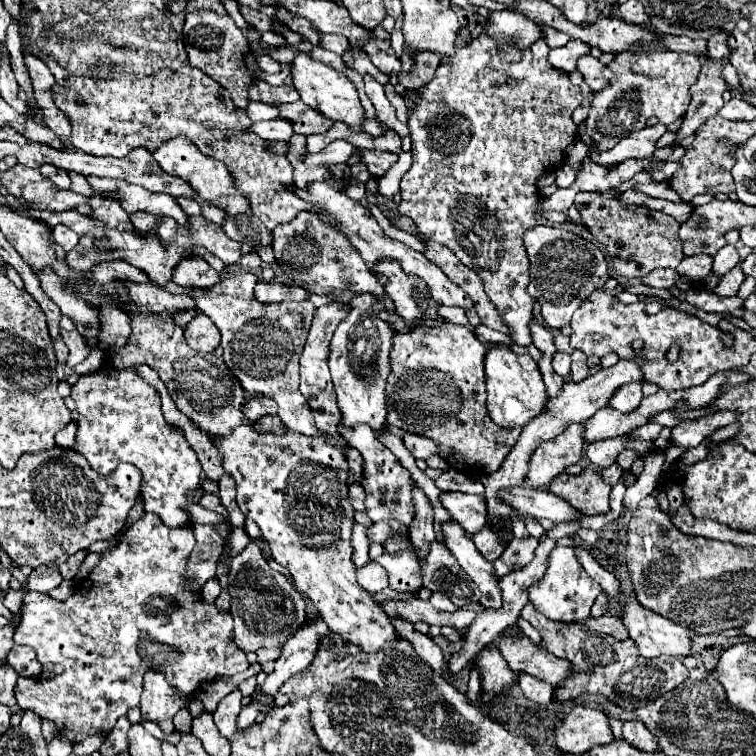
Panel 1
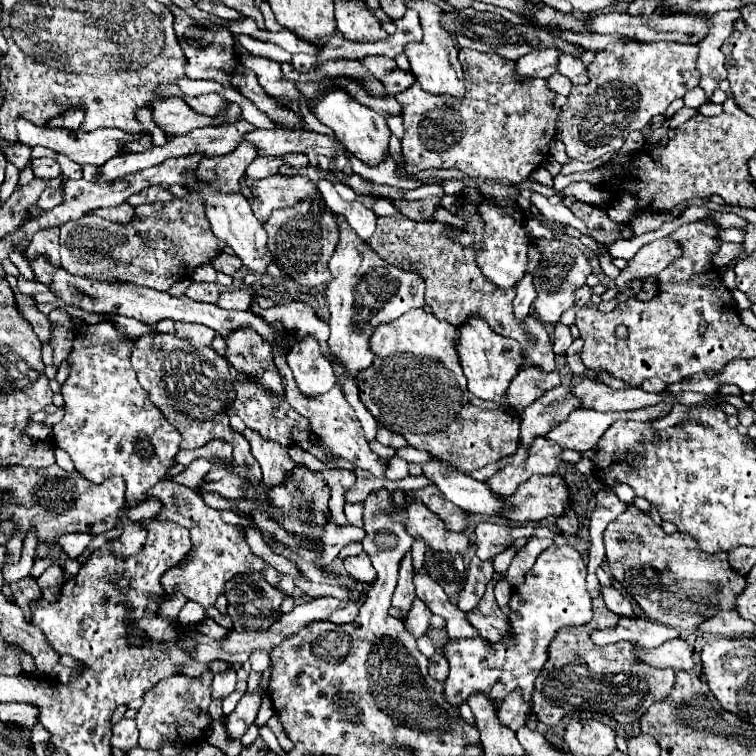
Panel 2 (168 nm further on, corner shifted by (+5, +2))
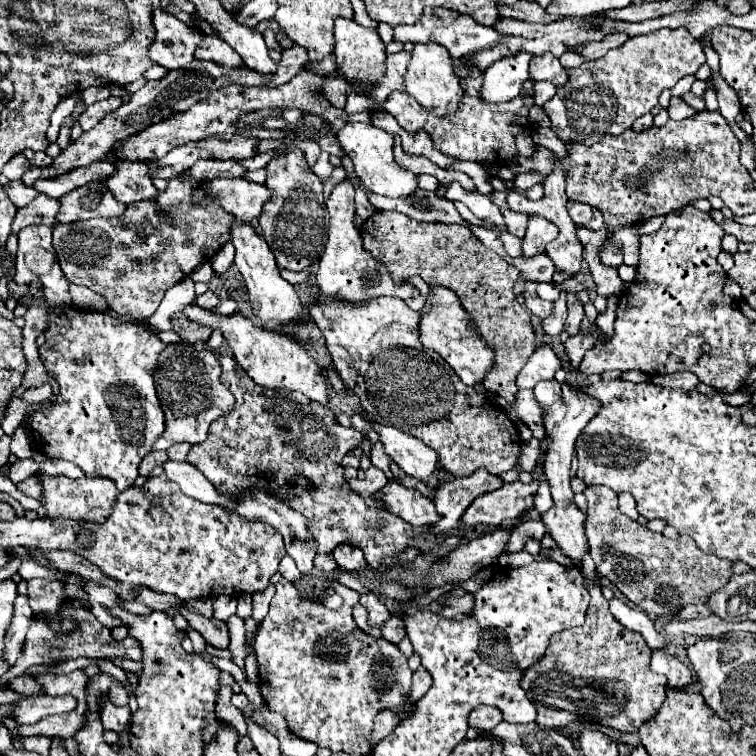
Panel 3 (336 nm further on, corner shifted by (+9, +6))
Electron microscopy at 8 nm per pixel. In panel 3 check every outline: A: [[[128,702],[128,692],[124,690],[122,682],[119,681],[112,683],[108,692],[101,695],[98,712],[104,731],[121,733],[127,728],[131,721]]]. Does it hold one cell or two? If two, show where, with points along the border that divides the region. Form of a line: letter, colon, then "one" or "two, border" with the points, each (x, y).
A: two, border (106, 694), (111, 701), (118, 705), (126, 706)

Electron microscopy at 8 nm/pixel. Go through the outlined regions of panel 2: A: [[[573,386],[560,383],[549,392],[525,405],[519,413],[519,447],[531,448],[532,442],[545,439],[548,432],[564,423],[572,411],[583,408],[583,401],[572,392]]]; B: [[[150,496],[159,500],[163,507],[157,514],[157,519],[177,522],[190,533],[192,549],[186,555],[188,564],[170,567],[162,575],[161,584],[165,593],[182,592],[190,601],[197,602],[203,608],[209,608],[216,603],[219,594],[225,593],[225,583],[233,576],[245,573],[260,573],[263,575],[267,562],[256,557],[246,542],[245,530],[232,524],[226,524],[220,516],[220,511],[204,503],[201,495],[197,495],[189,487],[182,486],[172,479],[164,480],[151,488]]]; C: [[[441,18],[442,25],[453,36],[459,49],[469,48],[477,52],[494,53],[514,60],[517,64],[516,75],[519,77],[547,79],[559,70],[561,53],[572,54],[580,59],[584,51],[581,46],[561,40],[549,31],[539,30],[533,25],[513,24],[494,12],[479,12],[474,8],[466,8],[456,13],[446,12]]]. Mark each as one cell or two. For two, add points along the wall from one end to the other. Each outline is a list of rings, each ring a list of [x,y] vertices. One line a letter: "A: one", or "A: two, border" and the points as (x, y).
A: one
B: one
C: two, border (560, 53), (556, 47), (536, 48), (525, 53), (515, 61)

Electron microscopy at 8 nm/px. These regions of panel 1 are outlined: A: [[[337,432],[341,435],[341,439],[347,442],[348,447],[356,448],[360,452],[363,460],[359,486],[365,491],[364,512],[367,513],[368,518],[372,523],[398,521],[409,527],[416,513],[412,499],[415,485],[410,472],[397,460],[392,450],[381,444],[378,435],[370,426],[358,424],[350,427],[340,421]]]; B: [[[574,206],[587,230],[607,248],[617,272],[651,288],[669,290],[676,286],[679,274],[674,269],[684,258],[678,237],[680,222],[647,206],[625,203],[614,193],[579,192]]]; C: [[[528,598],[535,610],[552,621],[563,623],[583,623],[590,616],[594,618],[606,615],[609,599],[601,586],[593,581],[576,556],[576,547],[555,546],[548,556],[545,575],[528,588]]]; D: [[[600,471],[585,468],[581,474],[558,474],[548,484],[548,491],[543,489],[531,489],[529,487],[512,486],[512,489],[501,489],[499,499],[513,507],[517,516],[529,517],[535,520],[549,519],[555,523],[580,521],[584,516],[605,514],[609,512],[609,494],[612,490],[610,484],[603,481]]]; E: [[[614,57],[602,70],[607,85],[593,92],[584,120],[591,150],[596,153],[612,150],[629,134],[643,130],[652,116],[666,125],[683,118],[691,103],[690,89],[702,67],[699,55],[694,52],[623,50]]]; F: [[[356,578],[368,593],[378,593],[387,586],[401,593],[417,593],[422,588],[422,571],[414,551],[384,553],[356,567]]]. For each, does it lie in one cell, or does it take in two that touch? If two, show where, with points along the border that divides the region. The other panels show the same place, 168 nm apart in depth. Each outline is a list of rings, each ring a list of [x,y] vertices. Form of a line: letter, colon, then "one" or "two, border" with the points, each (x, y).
A: one
B: two, border (673, 269), (671, 267), (657, 268), (649, 271), (637, 280)
C: two, border (602, 591), (592, 603), (589, 612), (591, 615)
D: two, border (547, 491), (558, 495), (583, 517)
E: one
F: two, border (375, 561), (386, 572), (389, 586)

